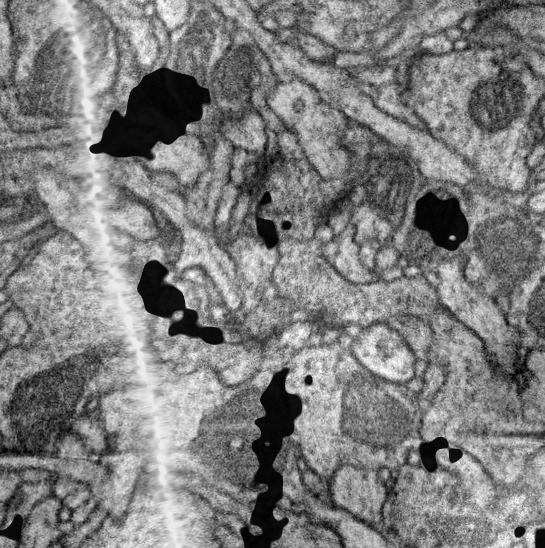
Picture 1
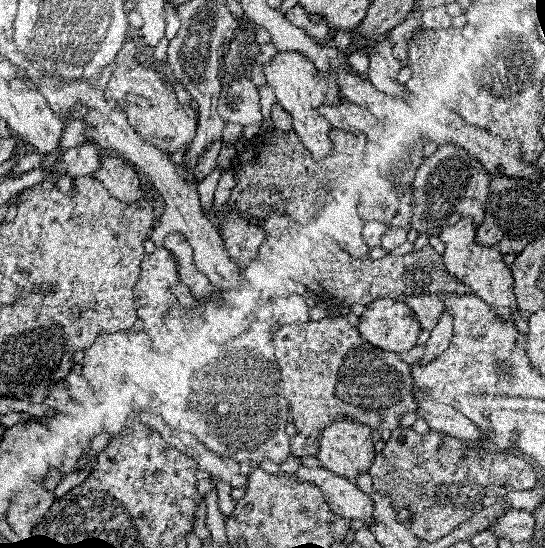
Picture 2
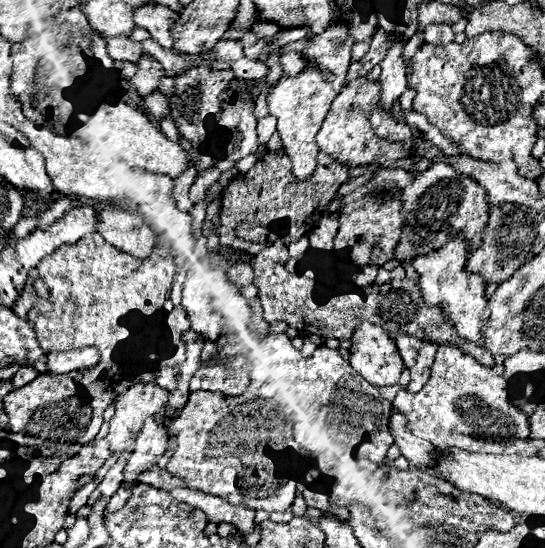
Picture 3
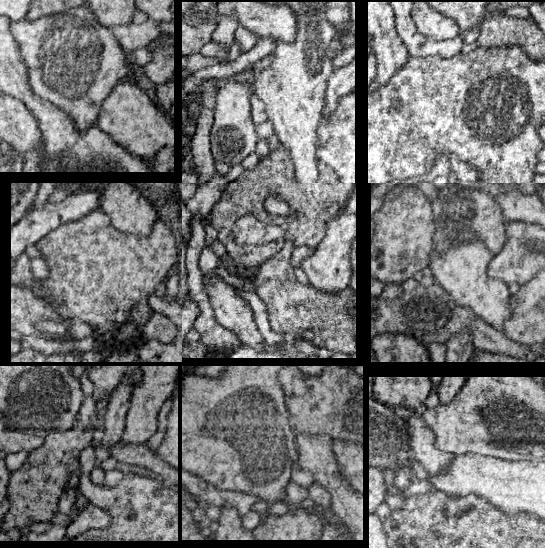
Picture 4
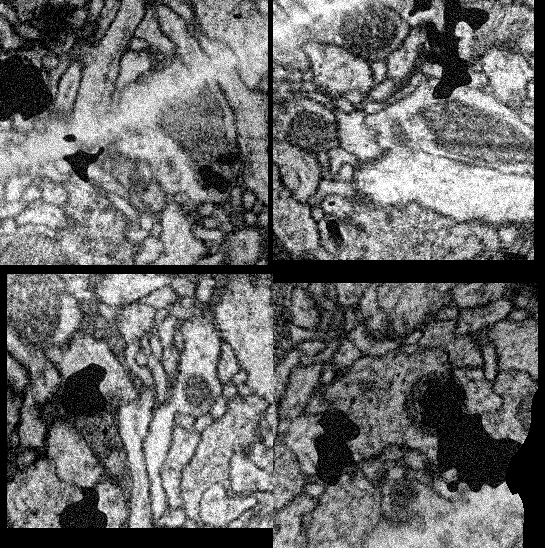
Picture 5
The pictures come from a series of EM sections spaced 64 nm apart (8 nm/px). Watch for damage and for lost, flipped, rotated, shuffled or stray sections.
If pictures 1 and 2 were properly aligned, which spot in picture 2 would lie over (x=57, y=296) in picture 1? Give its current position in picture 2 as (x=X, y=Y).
(x=42, y=252)

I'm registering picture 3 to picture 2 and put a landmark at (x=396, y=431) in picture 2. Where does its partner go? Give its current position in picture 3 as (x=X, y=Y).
(x=381, y=464)

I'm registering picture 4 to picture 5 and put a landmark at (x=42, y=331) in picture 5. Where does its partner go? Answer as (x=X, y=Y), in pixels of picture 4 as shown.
(x=80, y=81)

